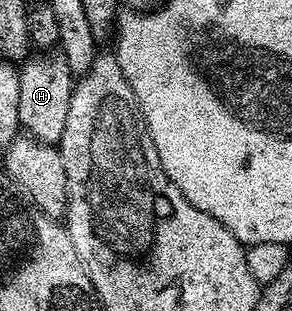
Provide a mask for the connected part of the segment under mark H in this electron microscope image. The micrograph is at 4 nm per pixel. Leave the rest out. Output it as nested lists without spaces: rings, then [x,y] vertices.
[[[36,54],[23,61],[19,70],[18,118],[21,129],[33,140],[53,146],[59,145],[62,130],[66,130],[66,113],[70,110],[74,87],[74,74],[66,58],[62,54]]]

